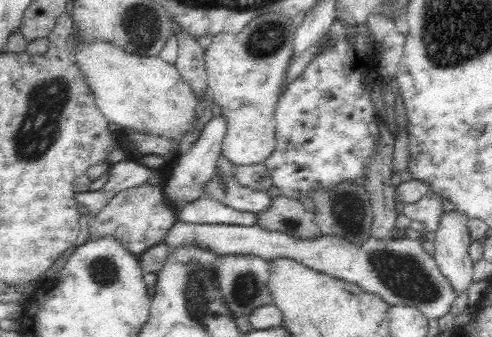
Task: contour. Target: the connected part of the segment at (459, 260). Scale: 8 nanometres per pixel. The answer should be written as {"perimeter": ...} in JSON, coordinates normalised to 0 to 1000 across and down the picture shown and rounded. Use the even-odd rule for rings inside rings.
{"perimeter":[[[935,623],[902,629],[884,685],[884,748],[878,763],[896,816],[919,843],[927,878],[947,869],[961,840],[965,777],[951,757],[951,721],[959,709],[949,647]]]}

